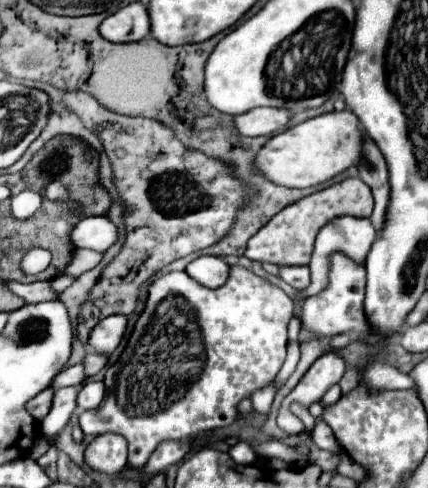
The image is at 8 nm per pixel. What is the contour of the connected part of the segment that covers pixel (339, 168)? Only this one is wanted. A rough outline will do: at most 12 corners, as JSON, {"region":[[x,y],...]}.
{"region":[[351,110],[329,112],[257,152],[255,172],[309,188],[361,156]]}

